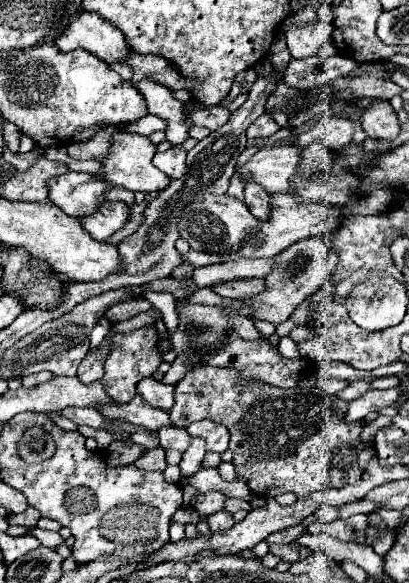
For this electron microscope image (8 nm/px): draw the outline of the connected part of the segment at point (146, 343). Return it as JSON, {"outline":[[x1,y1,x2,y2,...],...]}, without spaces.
{"outline":[[153,326,135,330,131,334,117,334,115,346,105,362,105,376,101,382,113,400,131,402,135,396,135,390,137,390,137,382,151,376,159,364,161,364,161,354,157,350,157,336,155,336]]}

